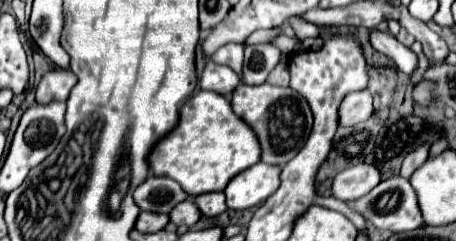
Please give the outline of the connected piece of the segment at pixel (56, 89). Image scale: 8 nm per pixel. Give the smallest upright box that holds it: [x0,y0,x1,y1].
[37,70,77,104]

